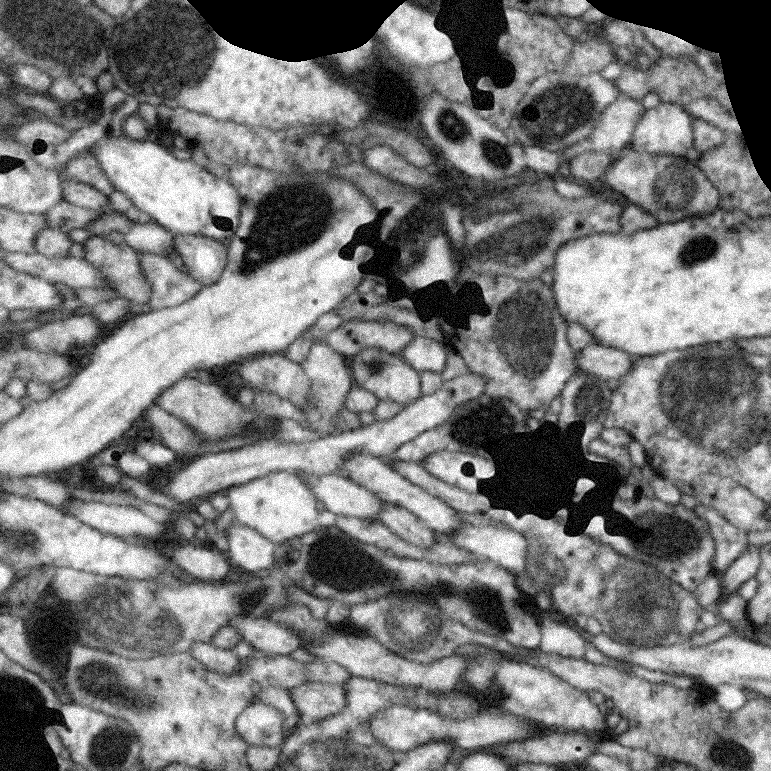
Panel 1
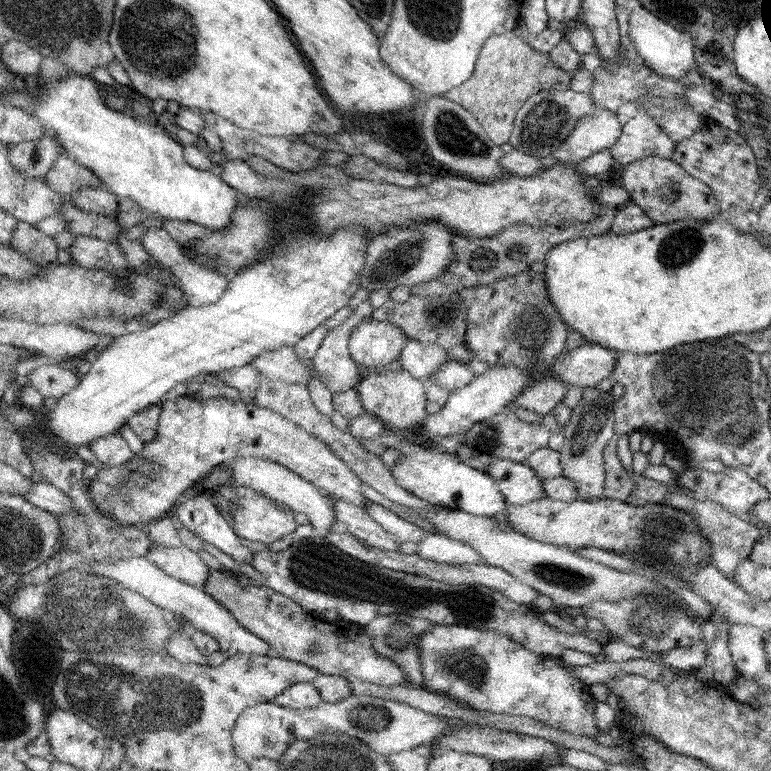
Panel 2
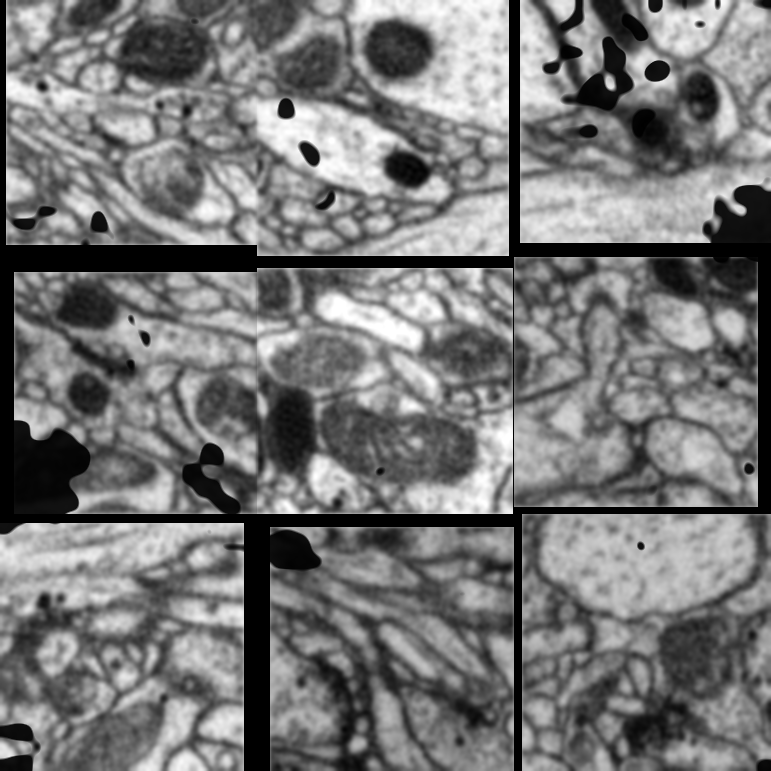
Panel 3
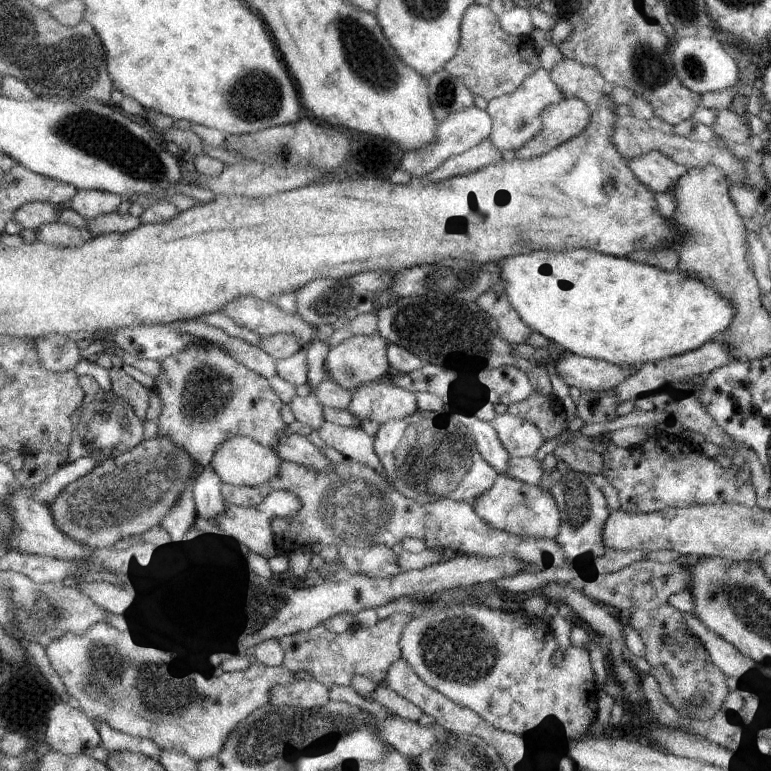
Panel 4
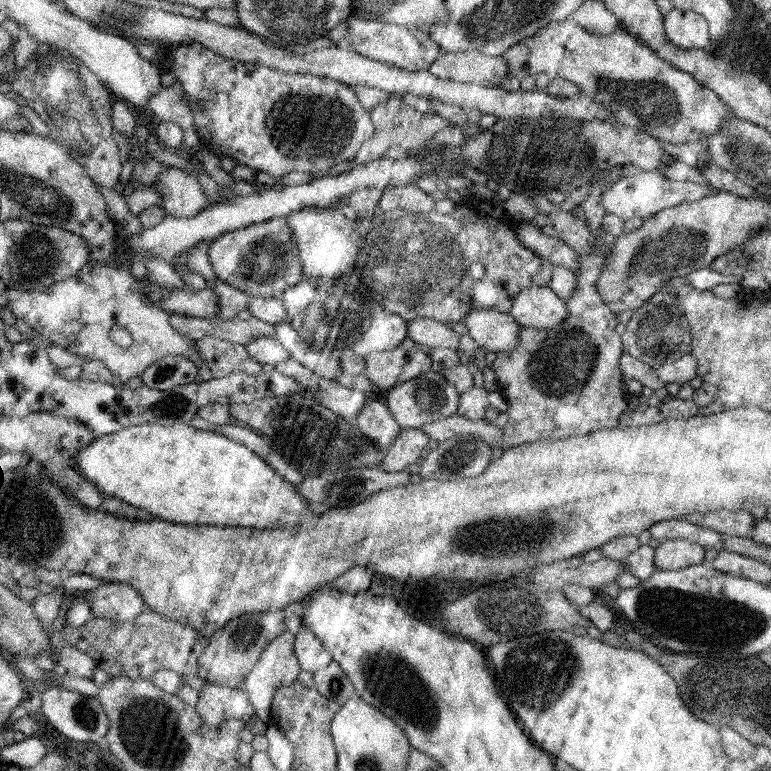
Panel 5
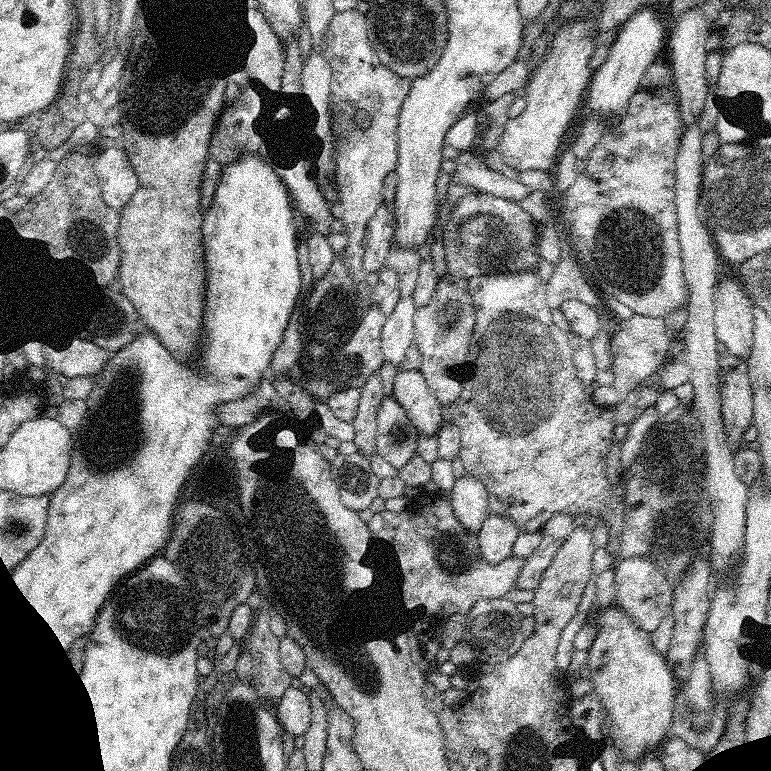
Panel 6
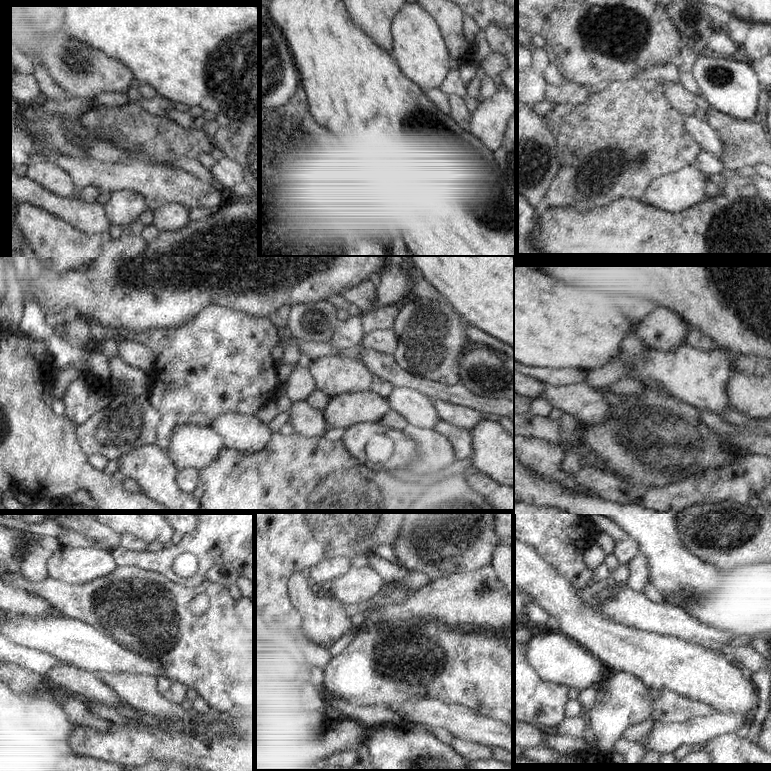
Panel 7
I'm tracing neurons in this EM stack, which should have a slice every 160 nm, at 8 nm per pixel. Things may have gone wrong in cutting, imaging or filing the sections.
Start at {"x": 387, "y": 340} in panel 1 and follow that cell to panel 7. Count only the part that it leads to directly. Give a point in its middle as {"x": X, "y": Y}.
{"x": 334, "y": 376}

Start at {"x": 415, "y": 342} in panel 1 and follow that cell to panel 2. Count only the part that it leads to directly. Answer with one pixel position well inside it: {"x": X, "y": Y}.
{"x": 422, "y": 361}

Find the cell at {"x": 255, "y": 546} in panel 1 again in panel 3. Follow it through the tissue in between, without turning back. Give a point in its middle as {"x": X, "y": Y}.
{"x": 187, "y": 770}

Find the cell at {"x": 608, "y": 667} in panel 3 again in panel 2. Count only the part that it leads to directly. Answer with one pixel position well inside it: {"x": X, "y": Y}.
{"x": 484, "y": 443}

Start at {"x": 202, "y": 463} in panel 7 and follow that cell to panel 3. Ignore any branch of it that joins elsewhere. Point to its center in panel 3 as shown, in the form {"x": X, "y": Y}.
{"x": 11, "y": 185}

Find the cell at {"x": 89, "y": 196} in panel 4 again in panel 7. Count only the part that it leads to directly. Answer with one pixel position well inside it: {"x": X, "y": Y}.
{"x": 123, "y": 207}

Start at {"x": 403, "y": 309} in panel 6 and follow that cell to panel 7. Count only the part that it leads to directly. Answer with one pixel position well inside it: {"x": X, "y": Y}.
{"x": 417, "y": 410}

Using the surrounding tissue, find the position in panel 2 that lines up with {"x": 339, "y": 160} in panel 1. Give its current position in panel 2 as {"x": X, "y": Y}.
{"x": 350, "y": 167}

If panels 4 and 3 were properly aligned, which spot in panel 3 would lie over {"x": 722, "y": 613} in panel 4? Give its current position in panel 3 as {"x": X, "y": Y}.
{"x": 483, "y": 634}

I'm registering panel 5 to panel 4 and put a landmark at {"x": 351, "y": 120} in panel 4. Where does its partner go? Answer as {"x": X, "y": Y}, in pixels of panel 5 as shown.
{"x": 433, "y": 649}

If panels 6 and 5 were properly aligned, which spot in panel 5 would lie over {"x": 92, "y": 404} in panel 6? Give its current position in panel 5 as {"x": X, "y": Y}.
{"x": 334, "y": 665}

